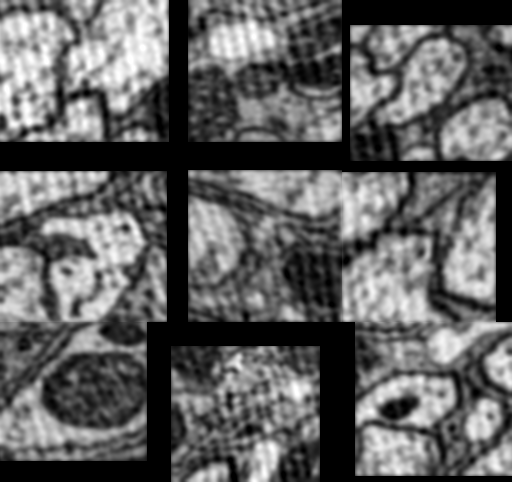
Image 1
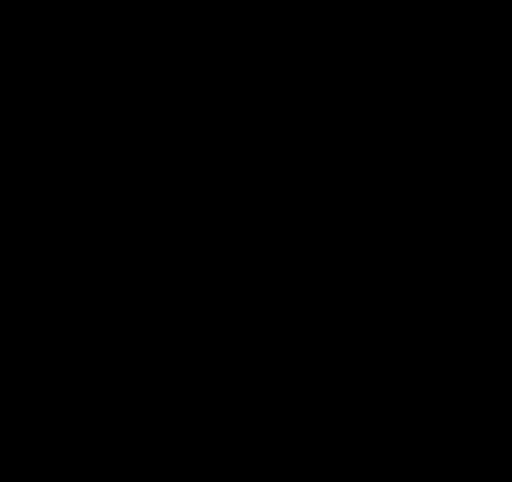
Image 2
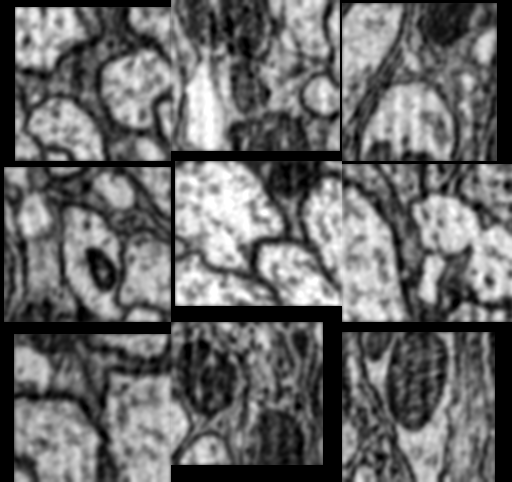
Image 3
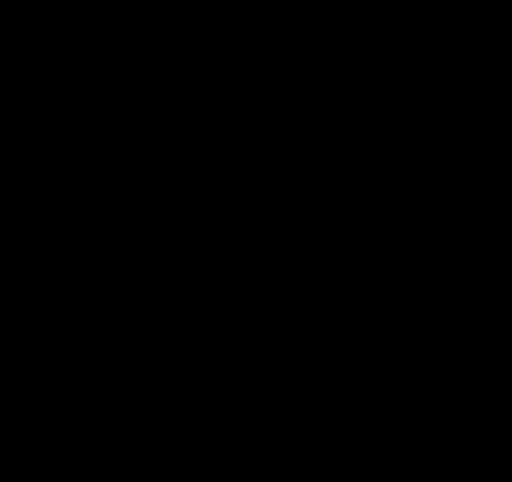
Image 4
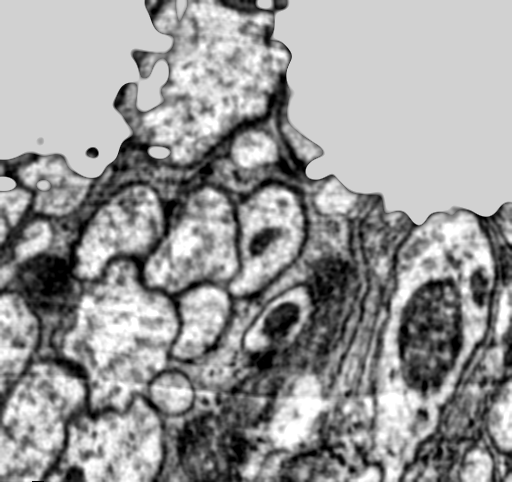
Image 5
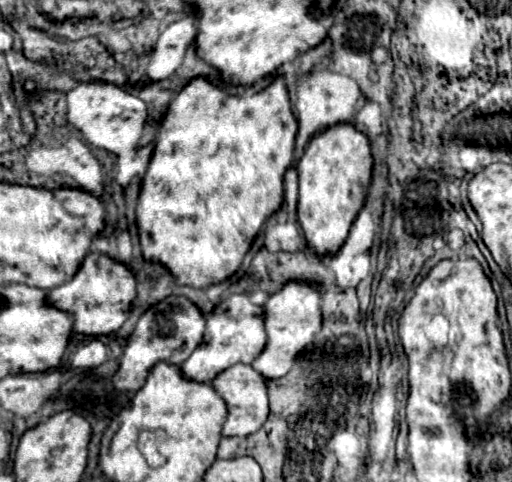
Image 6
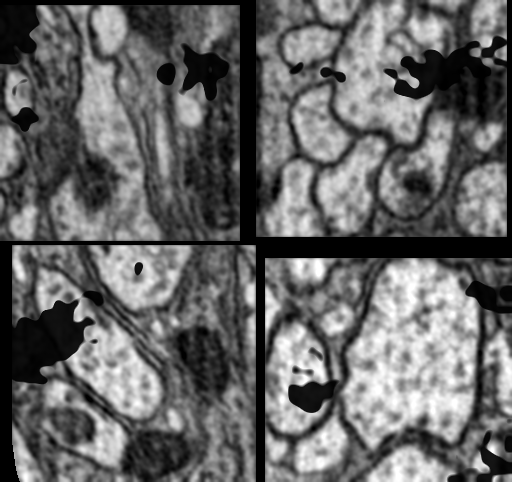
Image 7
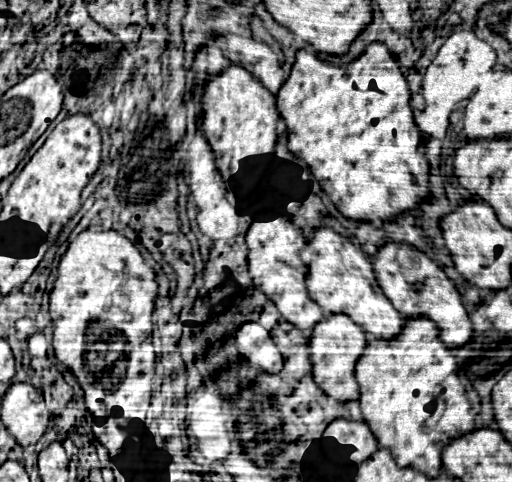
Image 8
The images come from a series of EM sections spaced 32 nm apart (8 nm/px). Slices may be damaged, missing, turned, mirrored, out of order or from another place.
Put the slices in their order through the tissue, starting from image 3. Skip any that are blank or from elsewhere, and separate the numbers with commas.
3, 1, 5, 8, 7, 6

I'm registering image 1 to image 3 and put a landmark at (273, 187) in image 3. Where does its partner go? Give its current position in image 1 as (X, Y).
(159, 89)

